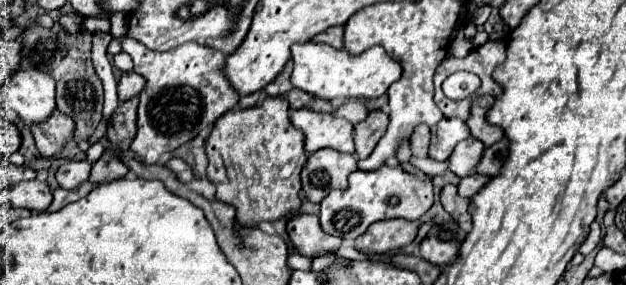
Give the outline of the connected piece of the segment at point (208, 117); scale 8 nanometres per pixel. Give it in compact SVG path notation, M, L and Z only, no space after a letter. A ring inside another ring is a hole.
M122 35L118 37L122 51L126 51L132 59L134 59L134 71L138 75L144 75L144 79L148 81L146 87L140 93L140 105L138 105L138 133L132 141L132 151L144 161L144 165L154 165L158 163L158 157L166 151L174 151L176 147L192 141L206 125L216 123L228 109L234 109L238 105L238 95L232 87L226 87L226 79L220 73L220 65L224 65L224 53L220 53L218 49L200 45L196 41L188 41L184 45L180 45L178 49L160 53L160 51L152 51L148 49L144 43Z

